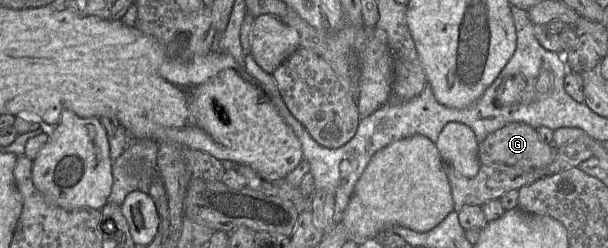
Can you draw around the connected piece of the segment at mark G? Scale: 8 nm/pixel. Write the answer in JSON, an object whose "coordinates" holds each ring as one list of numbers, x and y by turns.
{"coordinates":[[512,122,490,133,479,143,481,164,503,163,522,168,544,168,556,156,552,144,544,143,532,126]]}

